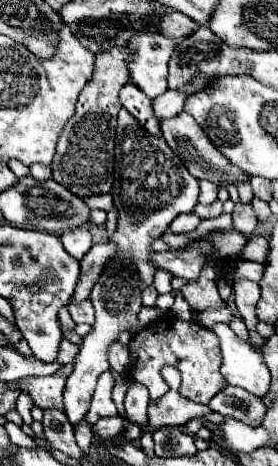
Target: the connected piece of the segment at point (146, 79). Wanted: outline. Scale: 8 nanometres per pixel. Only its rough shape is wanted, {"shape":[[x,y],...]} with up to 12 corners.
{"shape":[[145,30],[131,38],[132,82],[148,98],[168,90],[176,42]]}

